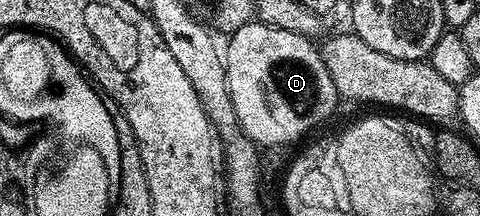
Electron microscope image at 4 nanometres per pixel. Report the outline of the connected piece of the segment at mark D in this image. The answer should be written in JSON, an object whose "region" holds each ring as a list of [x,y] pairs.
{"region":[[[253,21],[227,36],[228,51],[224,55],[224,68],[230,101],[234,101],[236,121],[241,131],[253,143],[264,147],[284,147],[296,143],[303,135],[320,127],[336,111],[341,95],[336,91],[334,80],[326,69],[326,61],[320,55],[320,47],[305,35],[290,33],[290,29],[274,29],[270,25]]]}

